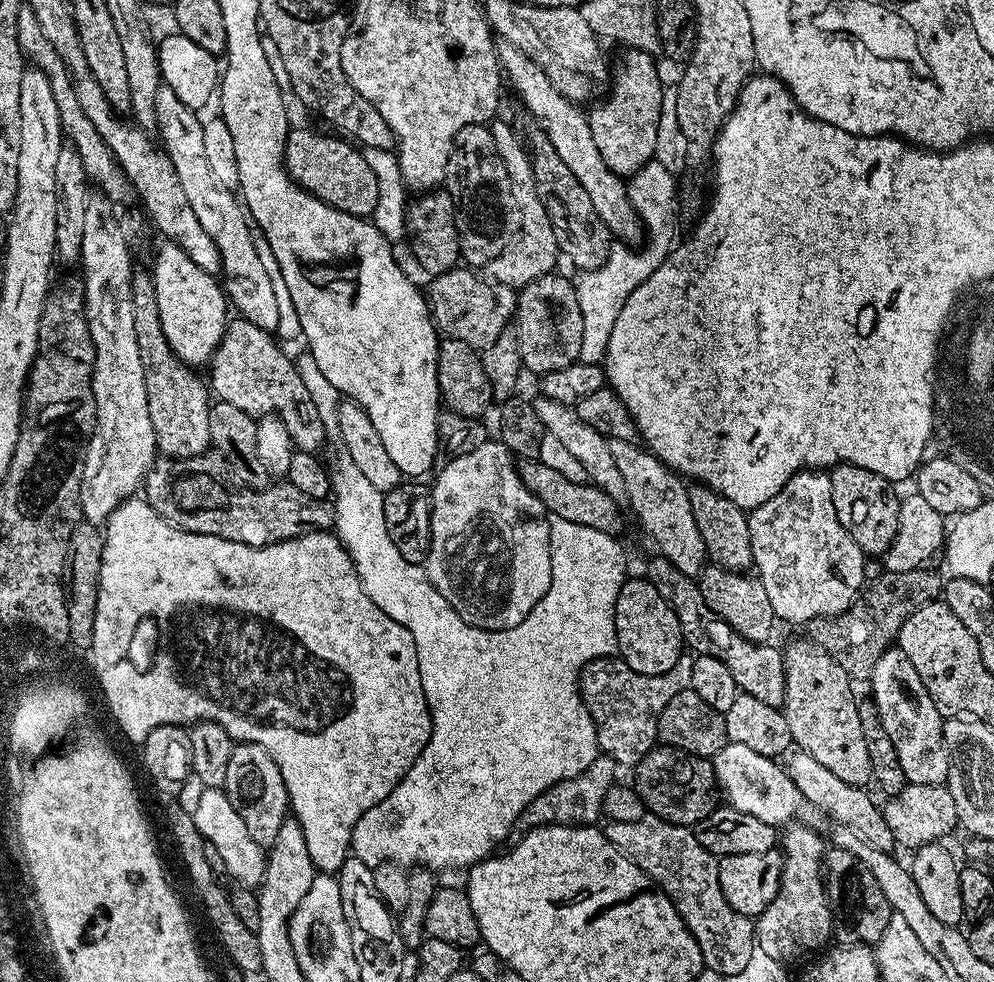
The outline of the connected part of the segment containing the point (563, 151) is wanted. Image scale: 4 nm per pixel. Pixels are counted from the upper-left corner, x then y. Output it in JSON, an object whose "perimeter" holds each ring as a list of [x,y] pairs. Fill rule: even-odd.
{"perimeter":[[[501,43],[498,48],[500,67],[506,78],[512,82],[513,88],[520,95],[522,103],[528,107],[532,120],[540,126],[554,144],[563,162],[570,166],[571,173],[581,182],[586,193],[590,194],[591,204],[595,207],[602,221],[617,241],[629,246],[640,246],[645,243],[646,233],[640,215],[634,210],[628,197],[627,183],[602,162],[602,154],[598,154],[598,146],[594,146],[594,138],[590,134],[588,117],[577,105],[568,100],[546,78],[542,66],[535,64],[530,57],[522,54],[513,44]]]}

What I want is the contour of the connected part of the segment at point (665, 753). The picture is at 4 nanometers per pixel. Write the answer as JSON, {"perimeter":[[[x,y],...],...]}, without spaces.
{"perimeter":[[[654,746],[634,765],[634,772],[634,787],[645,809],[666,822],[694,826],[718,806],[718,785],[711,759],[691,756],[680,748]]]}

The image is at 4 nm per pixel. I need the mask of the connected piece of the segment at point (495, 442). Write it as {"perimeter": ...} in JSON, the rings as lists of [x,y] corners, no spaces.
{"perimeter":[[[489,438],[484,443],[479,444],[470,454],[462,454],[462,458],[454,458],[450,463],[443,465],[435,473],[436,485],[433,483],[430,488],[432,497],[432,545],[428,551],[426,561],[426,571],[430,582],[450,602],[450,606],[464,620],[466,624],[472,624],[475,628],[486,628],[489,632],[497,632],[503,628],[513,628],[518,626],[534,610],[534,606],[550,590],[552,581],[552,547],[550,546],[550,526],[548,525],[549,512],[544,509],[542,502],[522,482],[522,478],[516,469],[517,461],[505,444],[501,444],[499,439]]]}

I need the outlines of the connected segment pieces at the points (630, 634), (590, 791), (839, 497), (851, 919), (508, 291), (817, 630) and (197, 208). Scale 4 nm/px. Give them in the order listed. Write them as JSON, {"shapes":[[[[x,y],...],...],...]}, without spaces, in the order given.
{"shapes":[[[[647,578],[625,579],[616,603],[618,656],[638,674],[666,674],[682,655],[680,623],[672,607]]],[[[597,754],[594,762],[582,770],[574,778],[566,778],[554,786],[547,788],[542,794],[538,794],[518,814],[514,828],[517,833],[523,834],[539,828],[541,824],[571,824],[573,826],[592,826],[597,823],[596,819],[601,819],[606,790],[617,783],[618,765],[609,756]]],[[[837,464],[828,472],[830,478],[830,498],[834,498],[834,514],[838,514],[838,522],[858,542],[865,557],[883,557],[888,547],[896,540],[898,534],[898,514],[901,497],[896,496],[893,481],[874,474],[874,470],[866,470],[853,464]]],[[[835,846],[829,847],[825,851],[822,871],[826,877],[828,902],[832,906],[832,923],[835,935],[837,937],[844,936],[842,938],[844,944],[866,944],[869,946],[879,944],[882,934],[894,913],[890,902],[886,902],[886,894],[882,894],[882,890],[878,890],[878,882],[874,882],[874,874],[870,874],[867,866],[857,856],[850,854],[850,850]]],[[[466,266],[451,268],[446,274],[431,279],[428,301],[433,320],[441,335],[458,339],[476,351],[482,352],[486,346],[509,327],[516,313],[518,294],[515,289],[492,284],[487,279],[474,274]]],[[[931,567],[915,568],[905,572],[881,571],[867,581],[866,587],[851,606],[838,616],[823,616],[808,621],[806,625],[807,639],[818,645],[834,662],[846,670],[853,681],[871,681],[874,666],[878,666],[878,658],[899,637],[902,626],[914,610],[941,599],[945,577],[931,572]]],[[[163,86],[158,90],[158,98],[154,102],[154,110],[156,111],[155,131],[157,133],[160,132],[160,136],[158,135],[159,143],[174,166],[174,174],[178,174],[178,182],[182,182],[182,191],[186,193],[186,199],[190,202],[190,207],[193,208],[194,214],[198,218],[198,226],[202,226],[202,230],[206,230],[206,234],[210,234],[210,238],[214,238],[214,246],[218,246],[218,254],[220,255],[219,275],[222,277],[222,287],[231,307],[235,311],[237,308],[240,311],[237,313],[243,319],[254,322],[254,326],[258,326],[267,332],[275,333],[278,326],[279,312],[278,301],[274,296],[274,285],[265,267],[262,266],[262,261],[255,249],[254,228],[246,215],[245,209],[242,207],[241,201],[238,199],[237,193],[223,188],[214,178],[214,174],[210,174],[210,165],[206,159],[206,149],[202,143],[201,117],[196,117],[199,115],[193,109],[188,108],[186,102],[181,102],[178,94],[174,94],[174,90]]]]}

